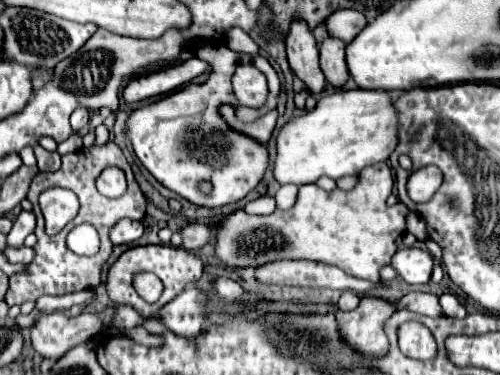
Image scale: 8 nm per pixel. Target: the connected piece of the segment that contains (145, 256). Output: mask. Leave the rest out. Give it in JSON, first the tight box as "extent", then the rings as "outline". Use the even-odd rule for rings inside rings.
{"extent":[106,245,202,315],"outline":[[[140,245],[140,247],[132,247],[132,249],[124,251],[118,257],[118,261],[110,267],[106,289],[108,289],[108,297],[114,303],[124,303],[124,305],[130,305],[130,307],[134,307],[136,311],[140,311],[144,315],[152,315],[160,307],[164,307],[168,301],[172,301],[180,291],[184,291],[184,287],[188,283],[194,283],[200,275],[202,275],[202,261],[196,255],[192,255],[184,249],[168,247],[168,245]],[[138,273],[154,273],[156,277],[160,277],[160,281],[164,285],[164,293],[156,303],[150,305],[136,293],[132,281],[134,281],[134,275],[138,275]]]}

